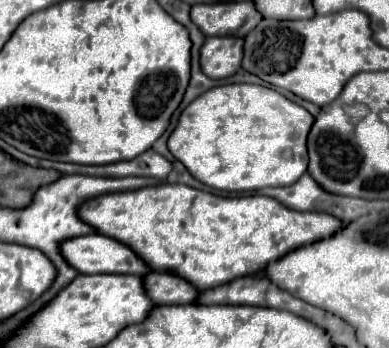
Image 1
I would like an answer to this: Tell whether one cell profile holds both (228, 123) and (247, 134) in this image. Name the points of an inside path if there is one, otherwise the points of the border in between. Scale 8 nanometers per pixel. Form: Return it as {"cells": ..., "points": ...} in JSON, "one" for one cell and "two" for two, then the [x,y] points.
{"cells":"one","points":[[246,130]]}

